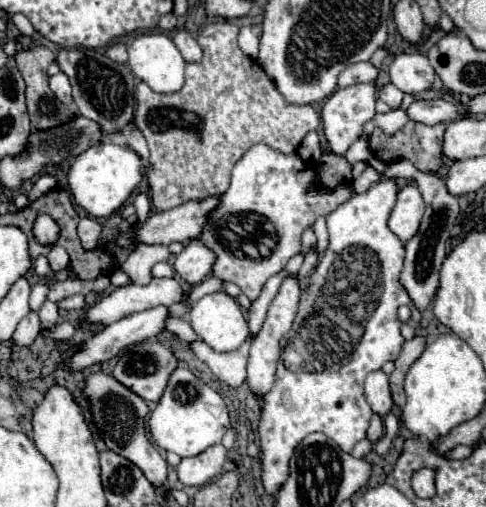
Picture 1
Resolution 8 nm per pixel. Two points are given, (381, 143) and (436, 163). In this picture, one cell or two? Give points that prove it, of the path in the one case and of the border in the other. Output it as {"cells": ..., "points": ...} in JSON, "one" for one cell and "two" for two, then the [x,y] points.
{"cells":"one","points":[[409,153]]}

